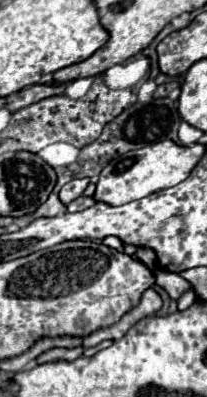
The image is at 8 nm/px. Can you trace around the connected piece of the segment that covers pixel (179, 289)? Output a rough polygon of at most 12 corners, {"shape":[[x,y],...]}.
{"shape":[[155,271],[157,285],[179,299],[189,283],[179,273]]}

